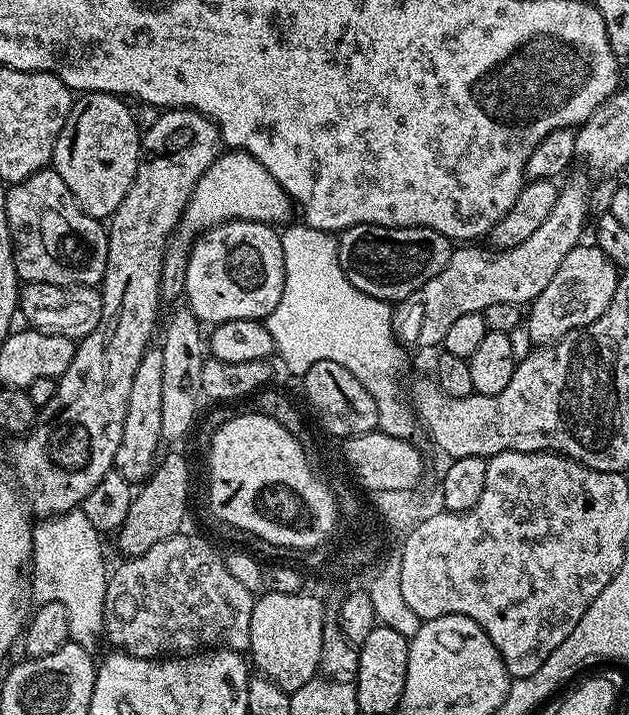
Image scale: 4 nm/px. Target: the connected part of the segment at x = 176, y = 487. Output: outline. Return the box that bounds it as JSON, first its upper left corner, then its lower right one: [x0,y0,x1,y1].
[118,452,192,557]

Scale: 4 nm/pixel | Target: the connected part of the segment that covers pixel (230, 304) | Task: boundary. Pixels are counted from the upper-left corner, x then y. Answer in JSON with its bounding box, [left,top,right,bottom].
[184,220,284,325]

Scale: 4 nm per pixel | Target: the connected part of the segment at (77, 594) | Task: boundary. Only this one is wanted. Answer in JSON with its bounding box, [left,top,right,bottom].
[31,508,109,650]

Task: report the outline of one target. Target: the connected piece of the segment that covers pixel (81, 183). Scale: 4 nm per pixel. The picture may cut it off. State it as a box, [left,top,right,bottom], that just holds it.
[51,92,142,221]

